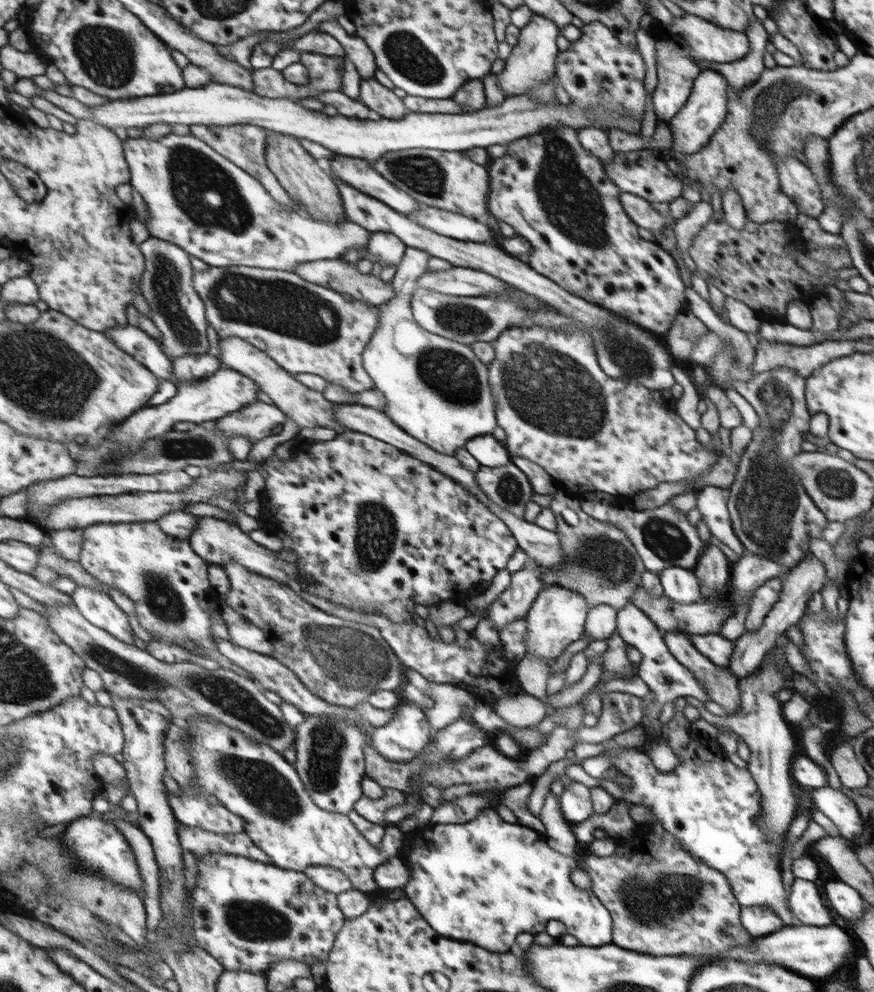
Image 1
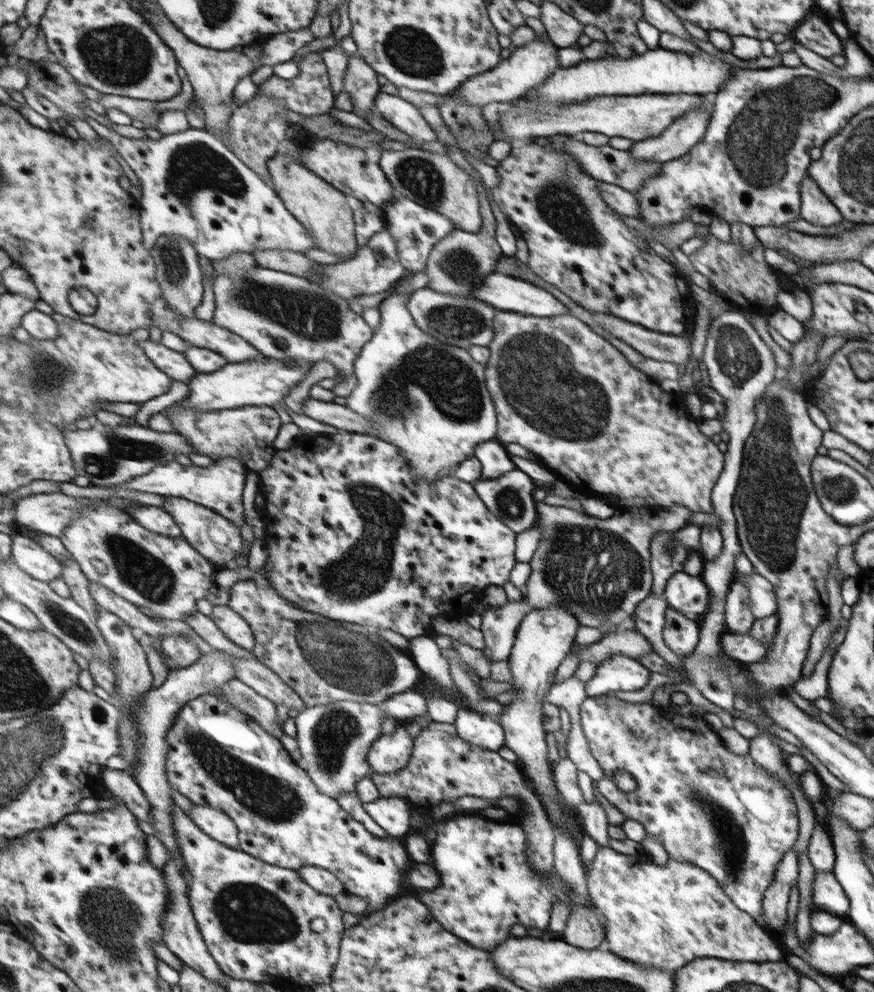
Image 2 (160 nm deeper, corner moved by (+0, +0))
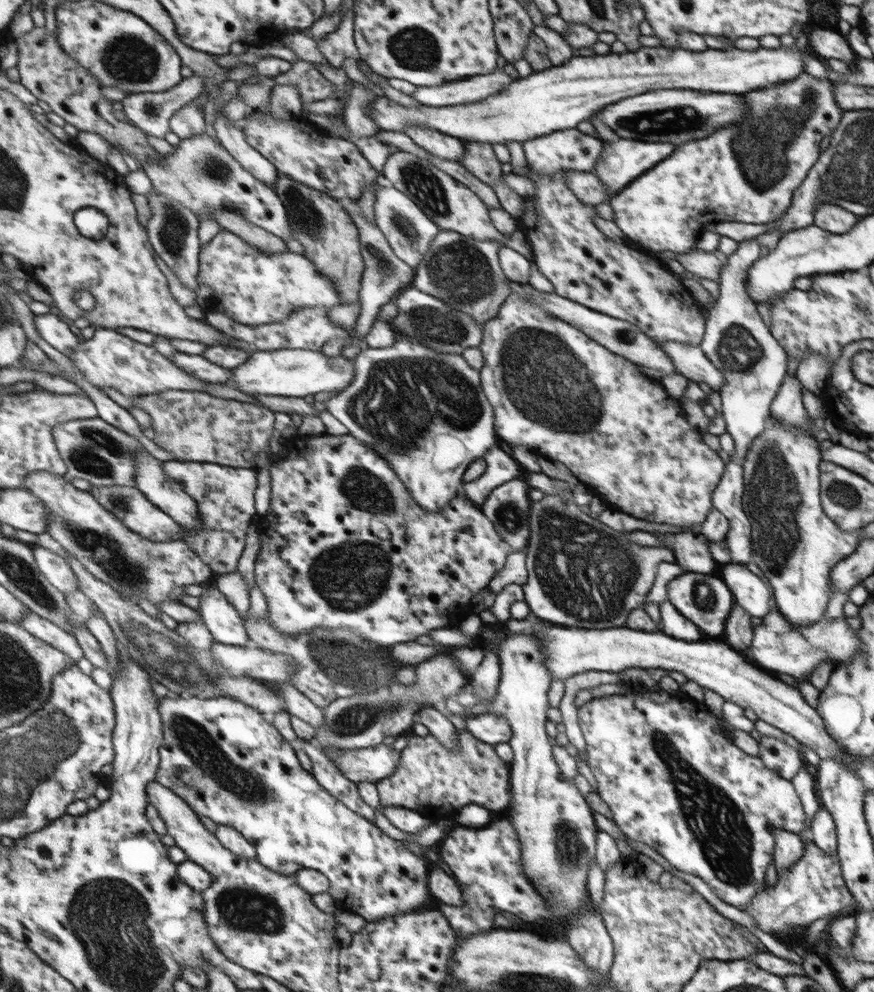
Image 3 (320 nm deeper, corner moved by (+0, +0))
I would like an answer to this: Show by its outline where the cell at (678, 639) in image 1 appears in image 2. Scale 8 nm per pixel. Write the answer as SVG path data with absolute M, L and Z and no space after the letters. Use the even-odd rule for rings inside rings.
M669 606L664 612L662 639L675 654L687 657L694 650L698 641L698 622L685 618Z

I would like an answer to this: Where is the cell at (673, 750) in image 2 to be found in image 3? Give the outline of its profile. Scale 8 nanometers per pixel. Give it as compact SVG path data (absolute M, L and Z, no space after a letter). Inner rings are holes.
M624 689L626 689L624 694L593 698L581 705L576 711L578 726L586 744L586 764L595 779L596 792L599 798L610 808L612 821L627 838L647 844L675 869L703 880L720 901L745 911L745 908L749 908L749 902L753 900L754 894L764 884L765 868L772 859L772 852L775 848L776 830L786 830L798 834L804 828L805 810L803 803L797 800L798 794L793 792L792 782L789 779L783 780L775 774L775 771L765 767L763 760L758 756L747 755L745 752L741 752L739 748L735 748L731 744L731 740L727 740L719 720L715 722L715 718L709 716L709 712L705 708L701 710L699 704L693 704L687 698L681 700L675 694L670 696L667 702L663 702L663 706L657 706L647 696L643 696L643 690Z

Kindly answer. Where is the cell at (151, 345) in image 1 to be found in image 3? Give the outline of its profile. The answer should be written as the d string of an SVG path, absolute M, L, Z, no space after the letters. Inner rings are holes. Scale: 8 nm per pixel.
M179 352L172 356L171 360L183 370L189 371L194 377L207 382L220 382L229 384L232 380L232 369L226 369L217 363L211 362L205 355L187 354Z

